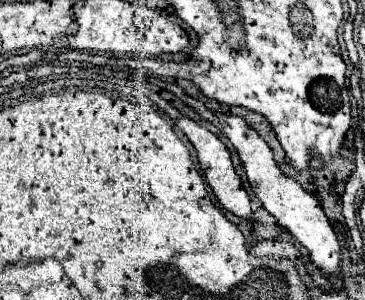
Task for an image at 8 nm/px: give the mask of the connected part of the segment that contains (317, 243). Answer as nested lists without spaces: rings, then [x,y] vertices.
[[[222,117],[216,119],[218,131],[226,133],[228,141],[234,145],[234,149],[240,155],[240,161],[244,165],[244,171],[246,171],[248,183],[252,187],[252,193],[260,199],[262,207],[270,215],[274,215],[278,219],[278,223],[282,227],[286,227],[310,251],[310,259],[312,259],[314,265],[318,265],[328,275],[338,273],[338,267],[340,267],[340,245],[338,245],[336,233],[334,233],[332,225],[328,223],[328,217],[324,215],[322,205],[316,199],[316,195],[304,191],[292,177],[286,177],[280,171],[280,167],[274,161],[272,149],[268,147],[268,143],[262,137],[258,137],[258,133],[250,125],[246,125],[244,121],[242,121],[242,125],[236,125],[236,123],[238,121],[234,119],[232,127],[230,127],[226,123],[226,119],[222,119]]]

